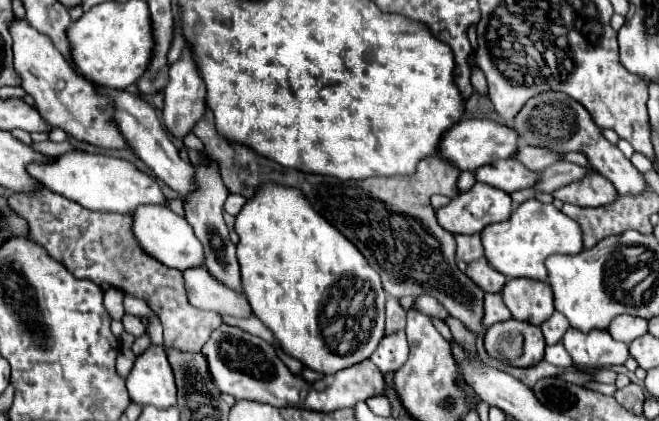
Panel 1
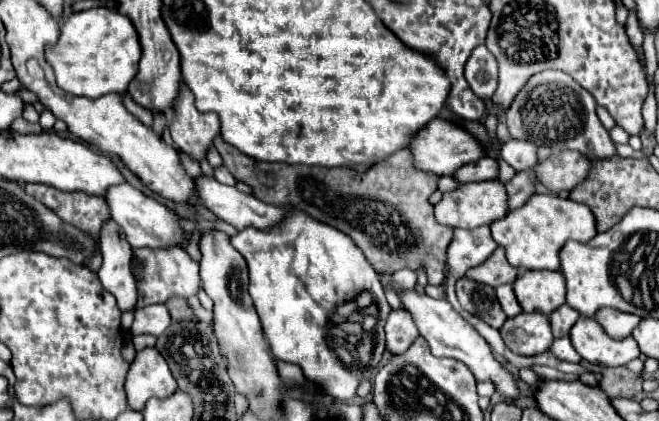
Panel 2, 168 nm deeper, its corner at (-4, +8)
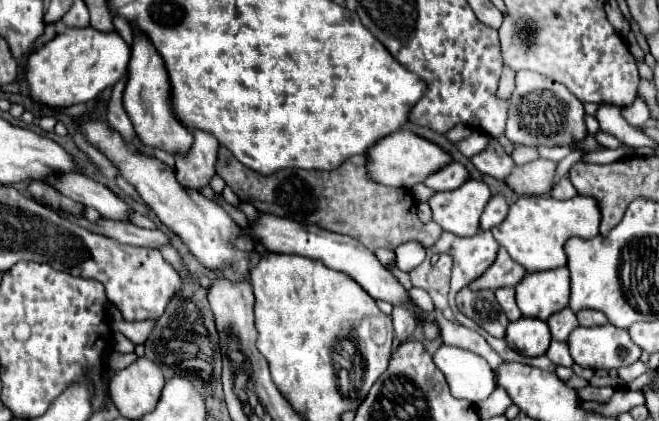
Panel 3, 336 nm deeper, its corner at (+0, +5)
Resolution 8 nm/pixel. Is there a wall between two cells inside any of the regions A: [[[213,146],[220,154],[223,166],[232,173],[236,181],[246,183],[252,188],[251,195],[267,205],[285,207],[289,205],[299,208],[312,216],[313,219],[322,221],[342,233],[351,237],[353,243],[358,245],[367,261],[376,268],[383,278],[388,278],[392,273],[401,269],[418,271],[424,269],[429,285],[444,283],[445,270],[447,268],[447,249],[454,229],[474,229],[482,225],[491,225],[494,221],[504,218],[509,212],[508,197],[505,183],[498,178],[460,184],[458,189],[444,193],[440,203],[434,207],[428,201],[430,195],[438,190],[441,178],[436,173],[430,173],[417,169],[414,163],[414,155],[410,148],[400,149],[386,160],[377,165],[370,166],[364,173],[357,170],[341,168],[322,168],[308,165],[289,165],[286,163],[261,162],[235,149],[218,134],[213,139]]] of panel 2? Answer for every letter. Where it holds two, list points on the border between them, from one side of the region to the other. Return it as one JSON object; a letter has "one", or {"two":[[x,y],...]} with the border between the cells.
{"A":{"two":[[434,207],[434,217],[441,224],[447,224],[454,228]]}}

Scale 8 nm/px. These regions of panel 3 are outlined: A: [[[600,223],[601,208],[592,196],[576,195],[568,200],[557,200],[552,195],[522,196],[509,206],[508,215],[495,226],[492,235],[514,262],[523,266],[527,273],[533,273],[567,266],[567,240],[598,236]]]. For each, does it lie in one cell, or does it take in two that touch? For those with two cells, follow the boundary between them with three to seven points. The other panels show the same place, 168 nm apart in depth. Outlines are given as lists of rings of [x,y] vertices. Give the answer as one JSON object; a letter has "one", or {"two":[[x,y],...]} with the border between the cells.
{"A":"one"}

